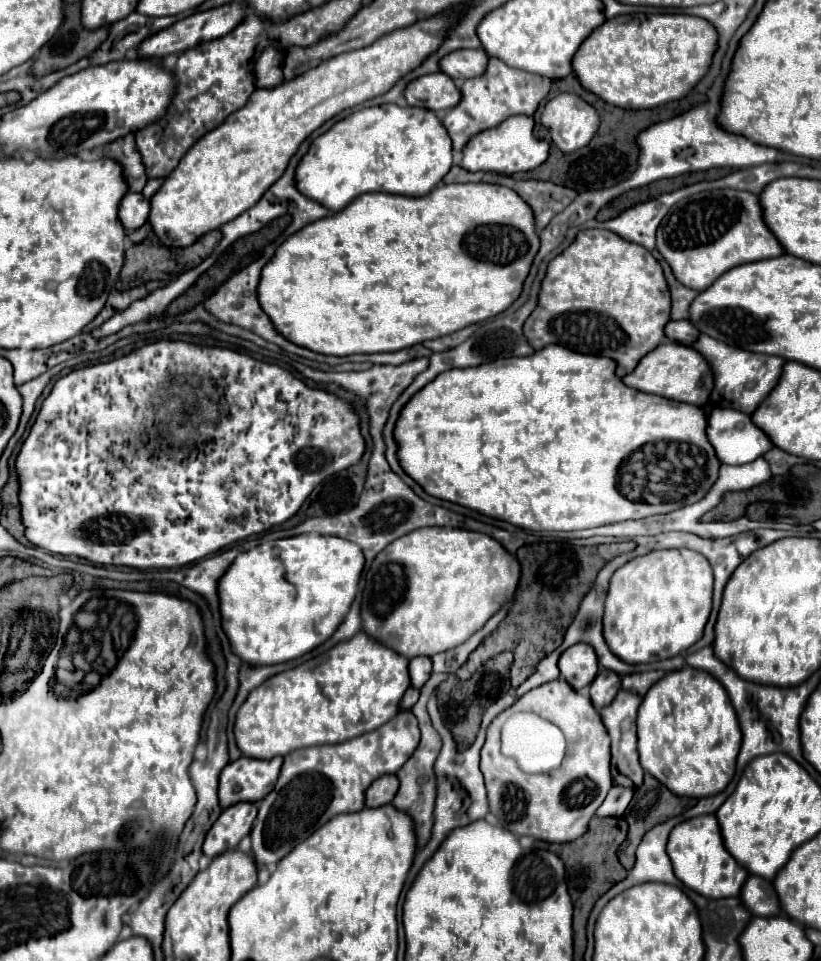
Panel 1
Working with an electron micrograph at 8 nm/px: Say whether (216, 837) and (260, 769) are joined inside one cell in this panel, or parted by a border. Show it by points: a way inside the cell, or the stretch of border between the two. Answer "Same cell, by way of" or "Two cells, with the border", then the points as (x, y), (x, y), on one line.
Two cells, with the border (224, 809), (229, 808), (229, 806), (233, 806), (233, 804), (238, 804), (239, 802), (249, 801), (257, 804)

